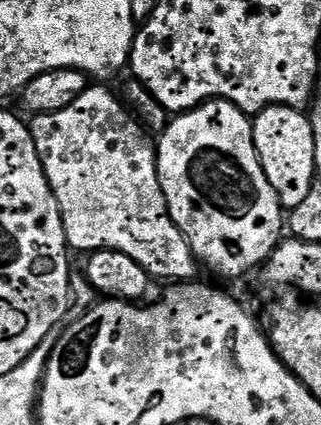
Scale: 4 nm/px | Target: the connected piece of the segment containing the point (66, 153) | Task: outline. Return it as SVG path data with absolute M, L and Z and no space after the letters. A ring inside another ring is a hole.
M91 85L67 109L33 115L27 126L35 141L47 181L59 201L65 222L65 236L74 252L122 251L127 253L150 276L169 281L193 281L198 278L199 260L189 240L169 215L165 194L157 172L157 149L150 132L135 118L134 112L120 98L116 99L105 85Z

